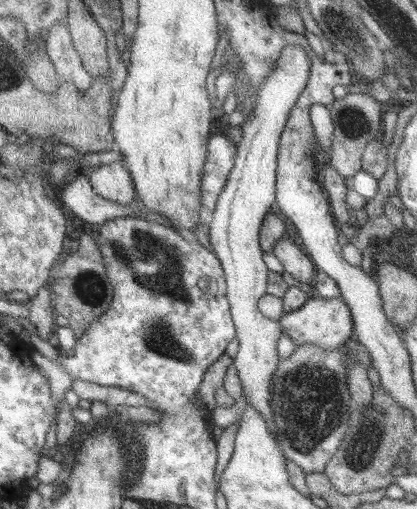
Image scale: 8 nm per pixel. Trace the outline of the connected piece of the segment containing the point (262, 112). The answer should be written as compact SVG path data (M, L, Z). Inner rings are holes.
M287 45L283 53L275 61L273 73L269 75L259 85L255 109L249 115L242 128L242 140L238 142L238 153L234 159L234 168L230 171L229 181L226 187L221 191L217 205L212 211L212 216L208 218L210 228L210 243L214 248L217 258L221 260L221 266L224 268L225 279L229 282L229 298L232 304L232 318L237 324L237 339L239 349L236 357L233 359L233 365L238 370L238 377L242 382L243 397L246 399L246 405L256 409L262 418L269 425L270 432L276 439L274 431L273 411L270 407L270 388L272 388L272 379L274 372L278 369L278 359L280 354L277 351L279 338L281 337L281 324L267 317L260 310L260 299L267 294L267 277L269 266L264 260L264 249L258 245L258 231L261 231L262 222L265 221L266 214L270 207L274 205L274 181L276 177L276 153L281 143L281 133L285 129L290 110L305 89L307 79L310 75L310 60L306 55L307 50L299 45Z

